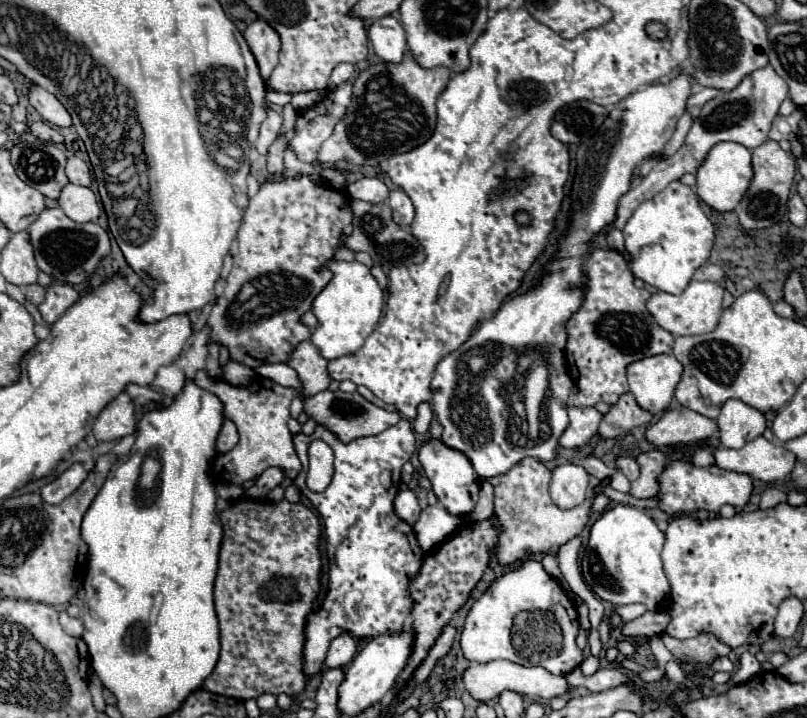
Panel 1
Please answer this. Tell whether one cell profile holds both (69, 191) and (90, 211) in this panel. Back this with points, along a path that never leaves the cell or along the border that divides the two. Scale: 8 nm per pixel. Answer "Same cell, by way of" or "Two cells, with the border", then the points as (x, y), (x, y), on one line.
Same cell, by way of (83, 198)

